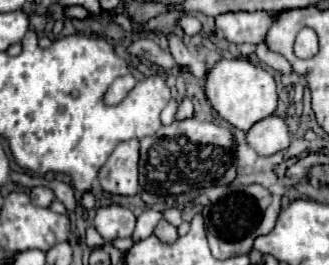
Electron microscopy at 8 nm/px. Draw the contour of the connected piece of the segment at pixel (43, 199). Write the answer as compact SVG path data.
M35 186L35 188L31 188L31 200L37 206L49 206L55 200L55 196L53 196L51 188L47 188L47 186Z

